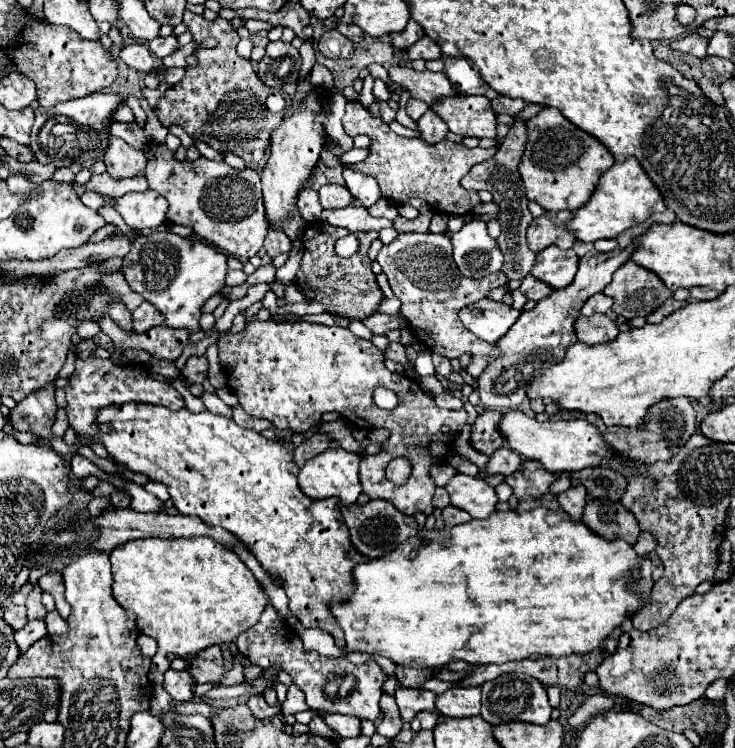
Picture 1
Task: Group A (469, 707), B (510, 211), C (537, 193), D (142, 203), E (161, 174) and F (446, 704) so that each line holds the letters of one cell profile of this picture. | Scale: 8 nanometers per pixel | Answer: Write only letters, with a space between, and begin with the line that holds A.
A F
B
C
D
E

